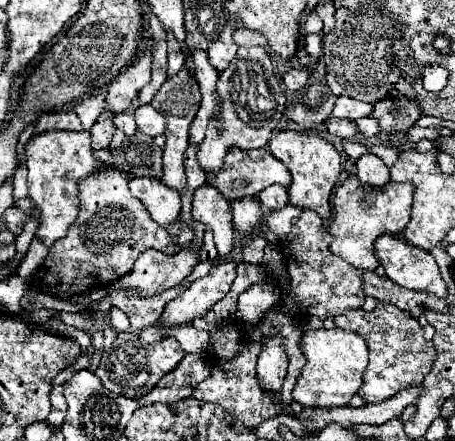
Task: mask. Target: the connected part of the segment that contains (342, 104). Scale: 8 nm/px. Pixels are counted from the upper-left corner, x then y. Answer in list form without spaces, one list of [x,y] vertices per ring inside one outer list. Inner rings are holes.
[[[338,97],[332,117],[344,117],[344,119],[360,119],[360,117],[368,117],[372,113],[372,105],[364,103],[364,101],[356,101],[350,97]]]

